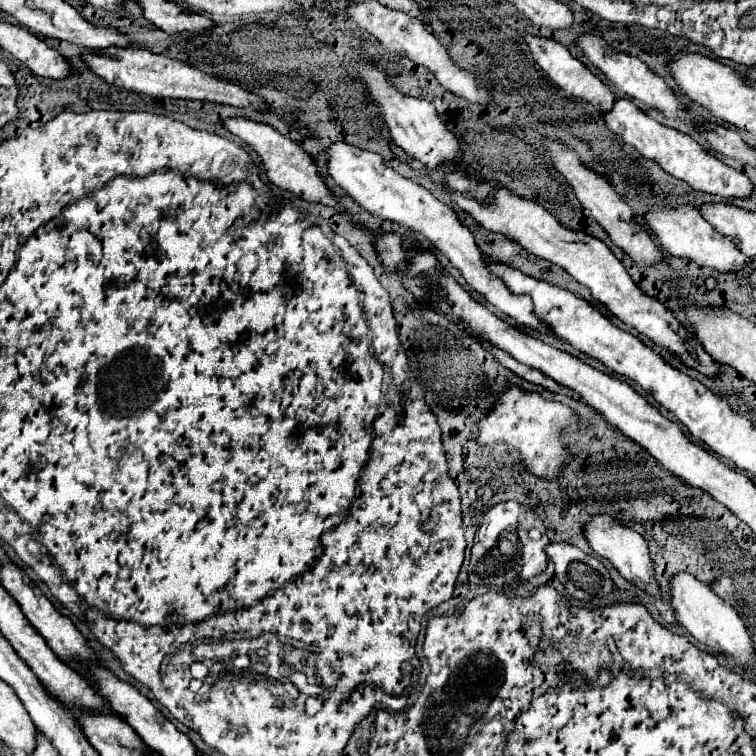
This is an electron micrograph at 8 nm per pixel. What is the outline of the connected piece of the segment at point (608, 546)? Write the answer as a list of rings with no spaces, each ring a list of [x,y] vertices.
[[[597,514],[597,516],[589,516],[583,526],[581,526],[591,550],[601,556],[601,558],[607,558],[617,570],[619,574],[633,582],[637,588],[653,594],[653,596],[659,596],[659,586],[655,584],[653,580],[653,562],[649,558],[649,548],[647,548],[647,542],[643,540],[641,534],[637,534],[635,530],[623,526],[617,518],[613,518],[611,514]]]

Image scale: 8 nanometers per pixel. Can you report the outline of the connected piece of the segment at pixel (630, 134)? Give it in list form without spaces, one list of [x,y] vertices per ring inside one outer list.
[[[623,98],[617,100],[615,108],[611,112],[607,112],[607,116],[603,116],[603,118],[605,118],[607,126],[615,134],[619,134],[627,144],[633,144],[643,154],[643,158],[659,162],[659,166],[665,172],[669,172],[671,176],[687,182],[693,190],[719,194],[723,198],[749,198],[751,196],[753,184],[743,172],[737,172],[737,170],[729,168],[727,164],[717,160],[713,154],[705,152],[703,146],[699,142],[695,142],[689,134],[677,132],[669,126],[663,126],[663,124],[655,122],[645,112],[641,112],[631,100],[623,100]]]

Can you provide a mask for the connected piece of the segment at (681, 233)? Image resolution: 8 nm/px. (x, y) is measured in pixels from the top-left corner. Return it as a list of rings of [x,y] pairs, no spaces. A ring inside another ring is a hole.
[[[653,208],[653,212],[649,212],[645,216],[645,224],[655,234],[655,238],[659,240],[661,248],[667,254],[679,256],[679,258],[689,258],[689,260],[697,262],[699,268],[703,268],[703,270],[711,270],[711,272],[717,270],[721,274],[729,274],[729,272],[741,272],[751,262],[751,258],[747,258],[733,244],[733,240],[719,234],[707,220],[703,220],[699,210],[691,210],[691,208],[661,208],[659,210],[659,208]]]

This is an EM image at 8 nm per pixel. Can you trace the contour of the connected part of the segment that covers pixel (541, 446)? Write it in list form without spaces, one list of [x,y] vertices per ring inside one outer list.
[[[509,388],[501,396],[499,404],[483,420],[479,420],[477,442],[481,446],[505,442],[521,452],[525,468],[529,472],[533,472],[539,478],[555,480],[567,464],[567,452],[561,444],[561,432],[567,428],[575,428],[577,424],[579,418],[575,418],[571,408],[561,406],[559,402],[547,402],[539,394],[521,392],[521,388]]]

